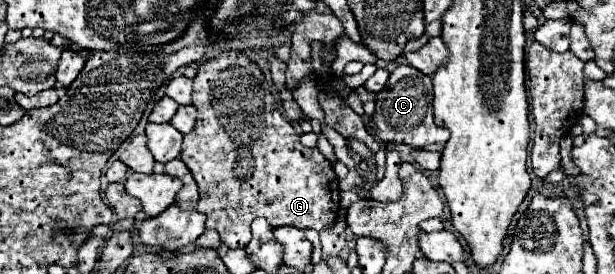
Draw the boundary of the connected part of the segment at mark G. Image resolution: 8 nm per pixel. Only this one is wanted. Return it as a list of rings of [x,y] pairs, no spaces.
[[[219,49],[211,59],[203,61],[193,79],[193,105],[197,107],[197,123],[183,141],[183,163],[199,185],[197,211],[207,215],[207,229],[217,229],[221,241],[229,247],[245,247],[249,243],[249,225],[255,217],[265,217],[273,227],[297,229],[329,229],[339,213],[339,185],[333,165],[317,147],[303,147],[293,125],[281,115],[269,83],[247,57],[239,57],[235,49]]]

